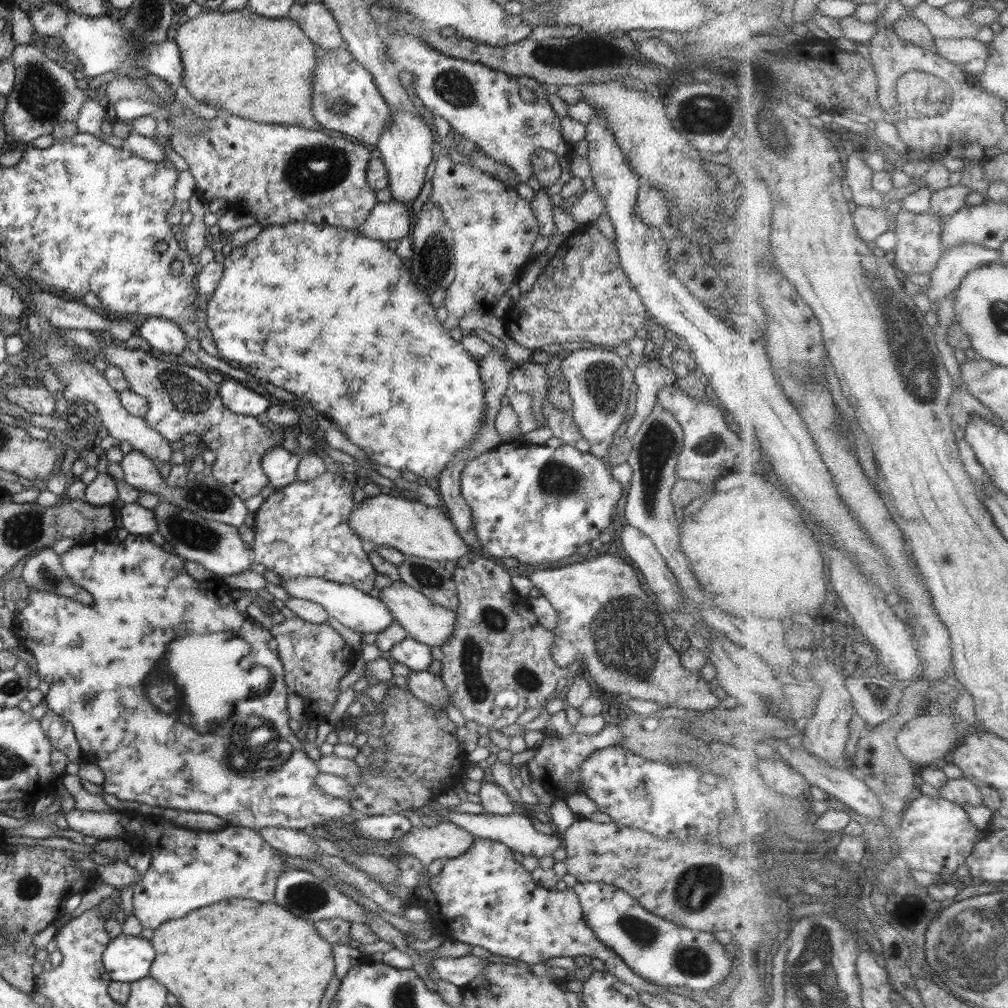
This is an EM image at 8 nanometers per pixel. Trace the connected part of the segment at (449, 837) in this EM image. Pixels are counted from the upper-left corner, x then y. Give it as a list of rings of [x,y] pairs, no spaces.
[[[441,820],[436,827],[412,827],[397,842],[404,854],[418,858],[422,866],[428,867],[437,859],[462,856],[474,839],[463,828]]]

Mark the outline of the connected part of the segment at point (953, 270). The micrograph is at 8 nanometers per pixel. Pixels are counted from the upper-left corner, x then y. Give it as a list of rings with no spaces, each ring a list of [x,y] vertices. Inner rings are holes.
[[[962,244],[945,250],[938,268],[931,274],[930,287],[924,290],[930,299],[930,304],[935,306],[932,314],[937,312],[938,300],[946,298],[950,292],[957,294],[963,280],[970,272],[990,263],[1001,262],[1002,258],[1001,250],[992,250],[980,244]]]

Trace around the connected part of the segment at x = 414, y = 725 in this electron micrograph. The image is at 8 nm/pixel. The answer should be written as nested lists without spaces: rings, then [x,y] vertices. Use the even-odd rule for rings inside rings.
[[[390,686],[383,700],[374,704],[378,711],[377,717],[372,717],[378,724],[375,733],[385,742],[387,749],[374,749],[371,755],[363,758],[361,762],[362,785],[356,785],[348,798],[351,806],[358,811],[358,815],[378,816],[392,812],[399,813],[402,810],[419,809],[427,806],[428,800],[436,799],[462,782],[466,766],[468,766],[467,754],[458,742],[456,724],[448,718],[445,711],[434,709],[416,698],[409,690],[403,690],[397,686]],[[374,767],[380,768],[379,775],[374,773]]]

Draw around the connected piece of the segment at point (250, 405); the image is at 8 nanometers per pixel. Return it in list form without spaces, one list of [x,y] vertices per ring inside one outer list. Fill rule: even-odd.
[[[226,377],[219,386],[218,392],[223,405],[236,414],[256,417],[258,414],[264,414],[271,405],[268,398],[229,377]]]

